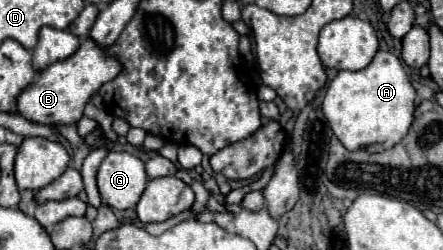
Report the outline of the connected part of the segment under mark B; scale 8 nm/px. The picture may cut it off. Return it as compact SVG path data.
M94 39L82 41L80 49L50 67L38 73L36 81L18 97L18 113L32 123L42 125L70 125L82 119L84 107L90 97L108 81L112 81L120 73L120 61L108 53L108 47L98 45Z

